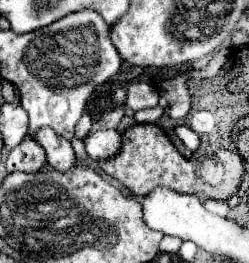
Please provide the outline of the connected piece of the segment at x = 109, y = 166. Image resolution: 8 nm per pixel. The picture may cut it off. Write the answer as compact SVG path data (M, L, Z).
M138 123L122 135L122 149L114 159L100 161L100 167L110 177L118 179L136 197L146 197L154 187L166 185L180 193L200 193L202 183L196 177L196 163L184 159L166 133L154 123Z

